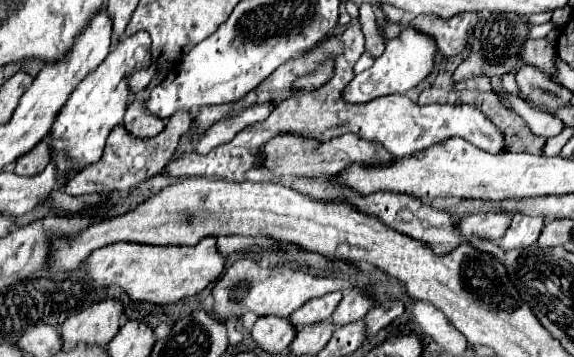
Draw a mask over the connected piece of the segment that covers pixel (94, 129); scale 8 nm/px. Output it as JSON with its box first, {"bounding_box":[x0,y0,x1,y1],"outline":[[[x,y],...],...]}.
{"bounding_box":[51,31,151,171],"outline":[[[137,31],[131,37],[123,37],[119,45],[103,59],[103,63],[87,75],[85,81],[71,93],[69,101],[63,105],[59,117],[51,127],[51,149],[55,149],[55,163],[59,171],[69,171],[85,167],[101,157],[105,139],[115,125],[121,123],[125,107],[129,105],[129,79],[143,69],[151,67],[151,39],[147,31]]]}

